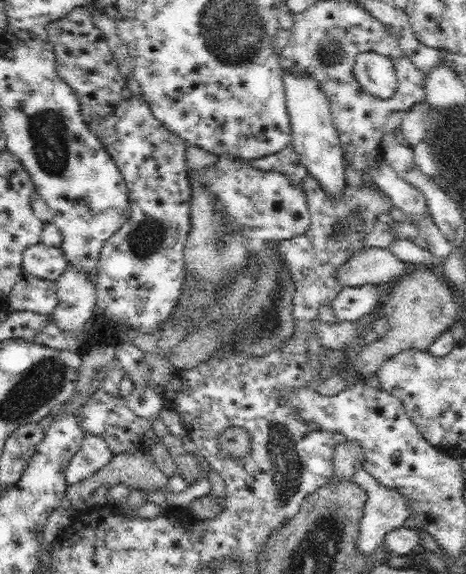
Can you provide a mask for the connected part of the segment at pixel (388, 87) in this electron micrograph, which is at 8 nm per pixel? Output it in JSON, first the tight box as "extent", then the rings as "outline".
{"extent":[353,52,397,99],"outline":[[[363,52],[355,58],[353,75],[363,91],[379,99],[391,99],[397,88],[392,60],[377,52]]]}

